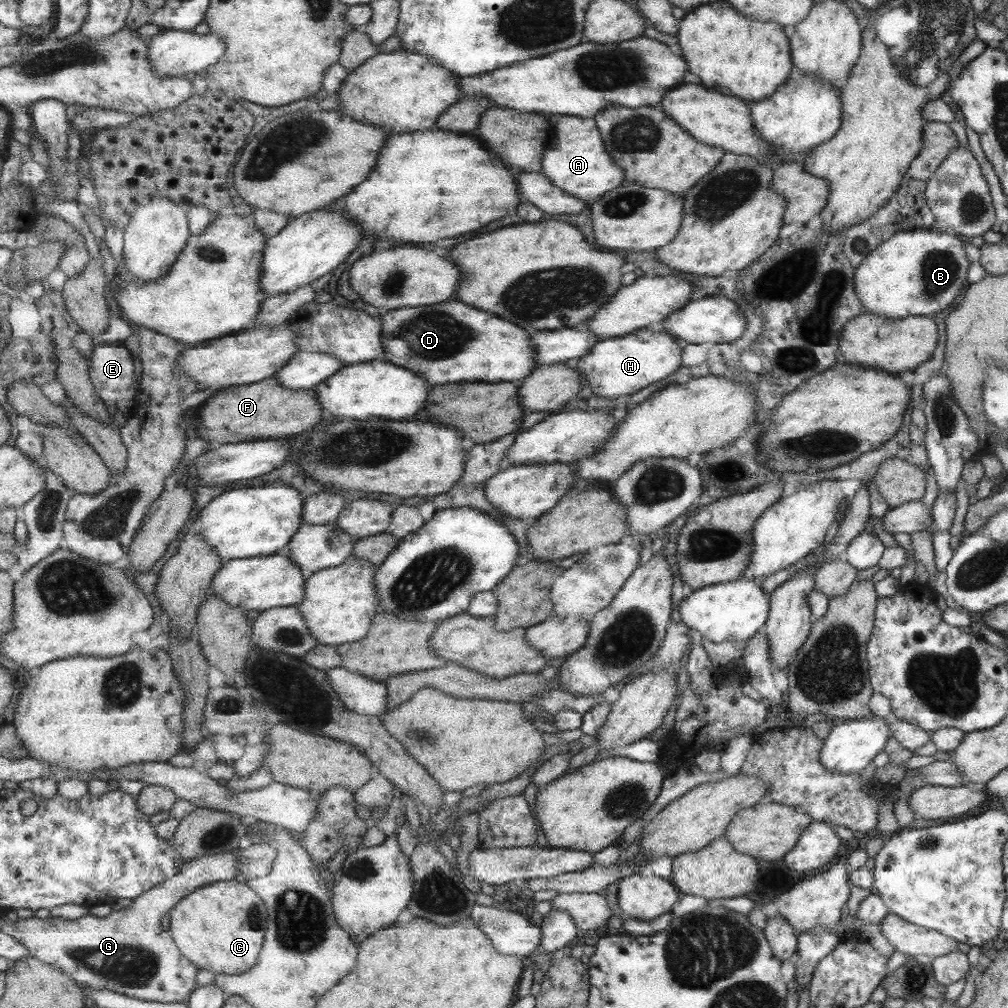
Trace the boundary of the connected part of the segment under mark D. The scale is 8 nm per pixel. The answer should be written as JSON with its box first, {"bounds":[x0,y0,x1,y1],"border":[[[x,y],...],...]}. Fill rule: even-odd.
{"bounds":[380,298,539,387],"border":[[[455,298],[439,304],[387,311],[380,320],[386,360],[425,376],[431,387],[449,382],[522,381],[539,366],[537,349],[525,328]]]}

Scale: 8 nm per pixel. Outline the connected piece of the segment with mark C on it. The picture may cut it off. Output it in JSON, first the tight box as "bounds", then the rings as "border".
{"bounds":[170,879,268,975],"border":[[[242,879],[199,888],[181,901],[170,916],[173,940],[199,969],[205,968],[215,975],[239,975],[257,966],[268,929],[268,910],[265,900]]]}

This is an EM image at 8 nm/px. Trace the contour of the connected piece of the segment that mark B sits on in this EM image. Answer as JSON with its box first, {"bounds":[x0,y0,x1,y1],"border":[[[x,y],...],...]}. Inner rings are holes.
{"bounds":[855,227,965,320],"border":[[[919,227],[909,232],[897,232],[885,244],[870,252],[867,260],[855,272],[855,293],[867,313],[890,320],[907,316],[934,317],[946,309],[965,286],[965,260],[961,242],[945,230]]]}

